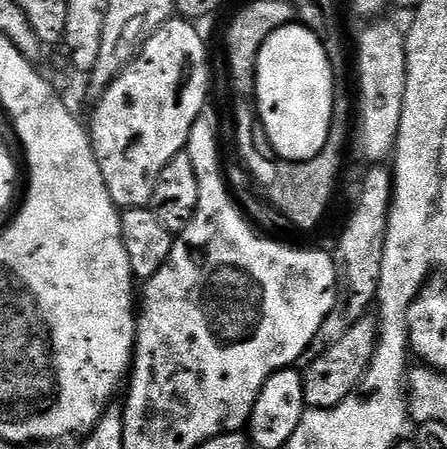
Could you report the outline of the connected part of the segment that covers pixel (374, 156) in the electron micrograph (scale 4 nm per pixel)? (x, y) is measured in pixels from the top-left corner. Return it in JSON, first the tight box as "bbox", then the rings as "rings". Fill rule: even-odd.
{"bbox":[355,19,407,163],"rings":[[[377,19],[361,33],[361,46],[357,49],[357,65],[355,61],[355,77],[361,80],[361,101],[359,97],[359,113],[361,109],[361,145],[370,157],[370,162],[381,163],[394,152],[399,131],[399,119],[403,115],[403,95],[407,83],[407,59],[405,58],[405,33],[397,30],[389,21]]]}

